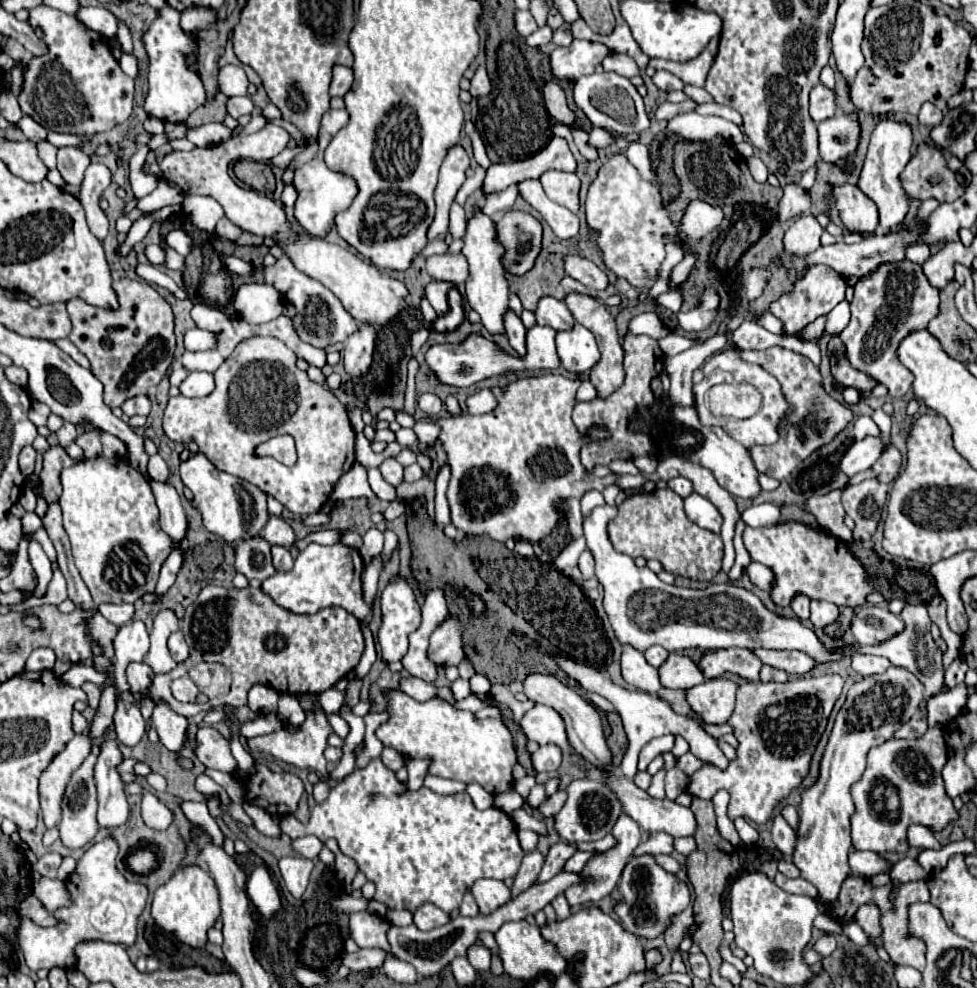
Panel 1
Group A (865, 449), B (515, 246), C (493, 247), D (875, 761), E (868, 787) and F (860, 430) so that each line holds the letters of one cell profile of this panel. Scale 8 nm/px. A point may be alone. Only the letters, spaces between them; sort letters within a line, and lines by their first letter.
A
B
C
D E
F

